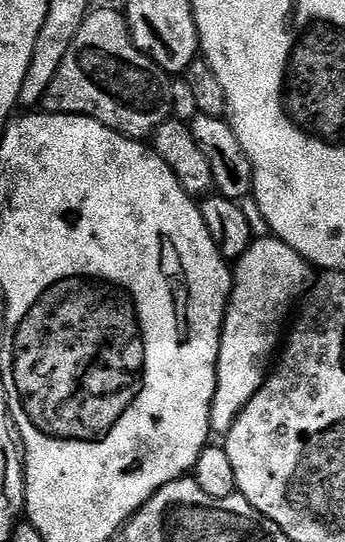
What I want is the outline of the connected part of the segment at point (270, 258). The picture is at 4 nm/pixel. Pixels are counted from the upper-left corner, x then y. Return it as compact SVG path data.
M254 238L243 257L235 260L232 268L233 292L229 295L225 310L217 362L217 384L215 397L211 401L211 431L217 437L224 437L229 432L247 401L251 401L251 397L255 397L255 393L259 393L264 385L265 376L271 370L271 360L279 347L277 334L281 326L282 331L286 326L285 314L293 302L294 306L302 298L310 282L310 263L283 240L268 238Z

